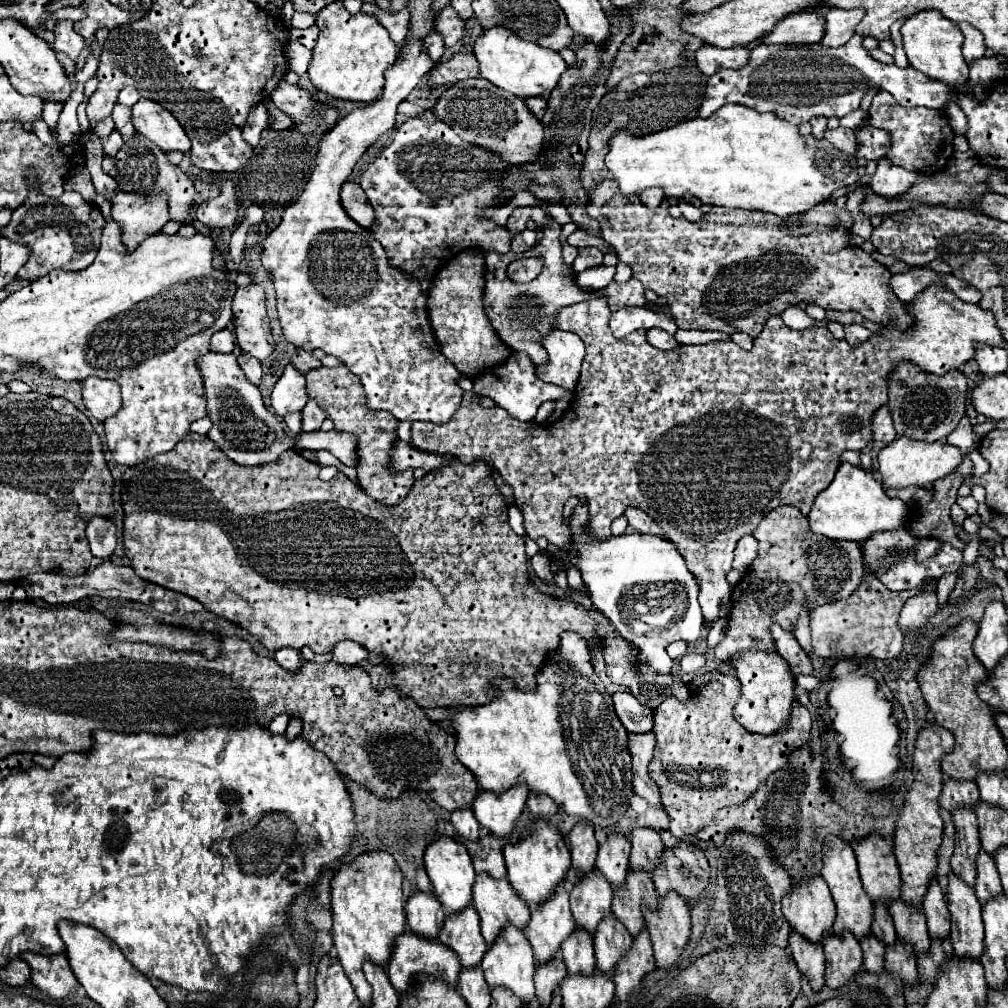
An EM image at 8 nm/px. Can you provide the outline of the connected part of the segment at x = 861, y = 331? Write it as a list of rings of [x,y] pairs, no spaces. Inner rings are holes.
[[[849,324],[845,326],[845,340],[851,344],[851,346],[859,346],[863,344],[865,340],[871,338],[871,332],[859,324]]]

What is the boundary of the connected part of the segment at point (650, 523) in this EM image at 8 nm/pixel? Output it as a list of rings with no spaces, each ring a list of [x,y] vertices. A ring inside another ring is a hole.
[[[629,506],[625,510],[625,518],[629,520],[629,526],[635,530],[635,532],[645,532],[645,534],[655,534],[655,536],[663,536],[661,528],[657,526],[657,522],[647,514],[643,512],[641,508],[637,506]]]

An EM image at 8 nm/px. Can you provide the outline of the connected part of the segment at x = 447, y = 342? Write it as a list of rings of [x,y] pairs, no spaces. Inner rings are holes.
[[[463,250],[451,258],[433,278],[429,288],[429,322],[437,336],[441,352],[447,356],[455,368],[467,376],[477,378],[485,370],[501,366],[513,354],[507,344],[503,344],[493,330],[483,308],[483,288],[485,288],[485,256],[481,250]],[[477,252],[477,254],[475,254]]]

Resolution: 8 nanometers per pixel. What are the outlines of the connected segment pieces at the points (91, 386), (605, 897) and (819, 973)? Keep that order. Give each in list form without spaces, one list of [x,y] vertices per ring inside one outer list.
[[[87,378],[83,382],[83,400],[89,412],[99,420],[105,422],[107,418],[115,416],[121,406],[121,390],[115,380],[101,380],[101,378]]]
[[[593,872],[593,876],[585,876],[581,884],[573,886],[569,896],[577,926],[593,936],[601,920],[611,914],[613,888],[609,888],[609,882],[601,876],[601,872]]]
[[[791,930],[791,936],[789,936],[789,948],[791,948],[793,960],[799,968],[799,972],[803,976],[807,976],[811,988],[815,992],[819,992],[825,984],[823,948],[813,948],[813,944],[809,944],[809,940],[801,940],[801,936],[797,936],[793,930]]]

